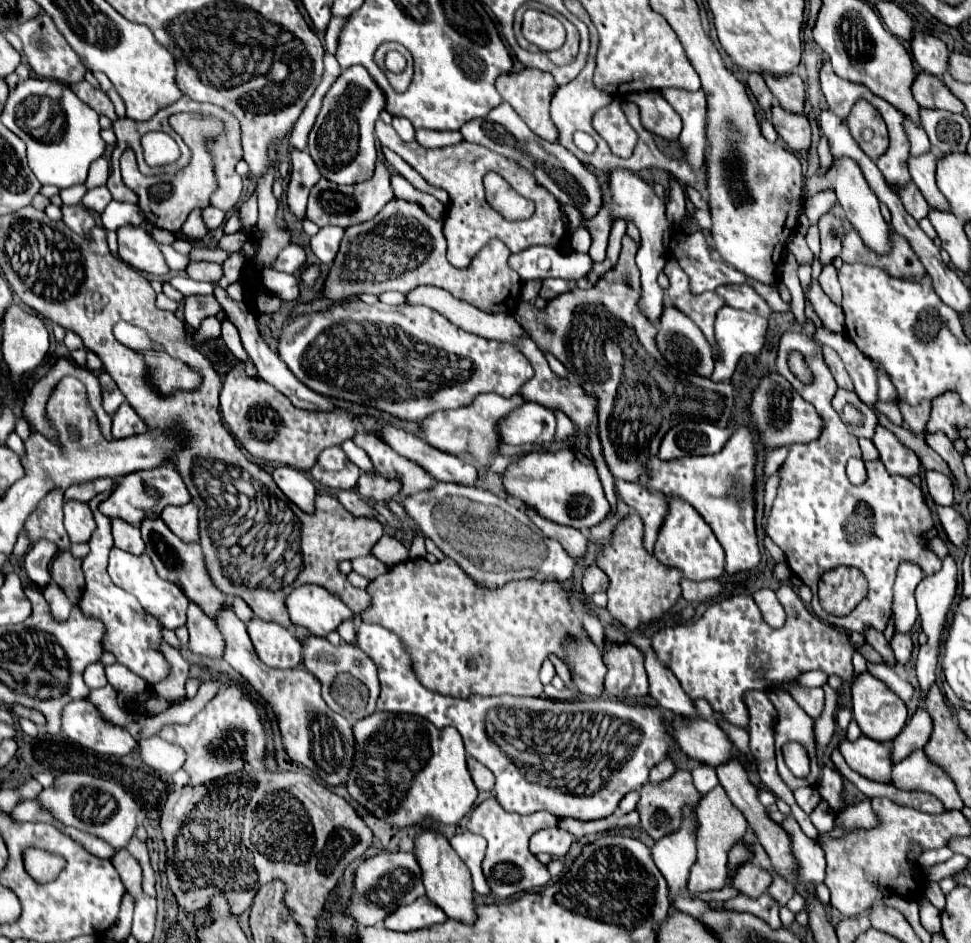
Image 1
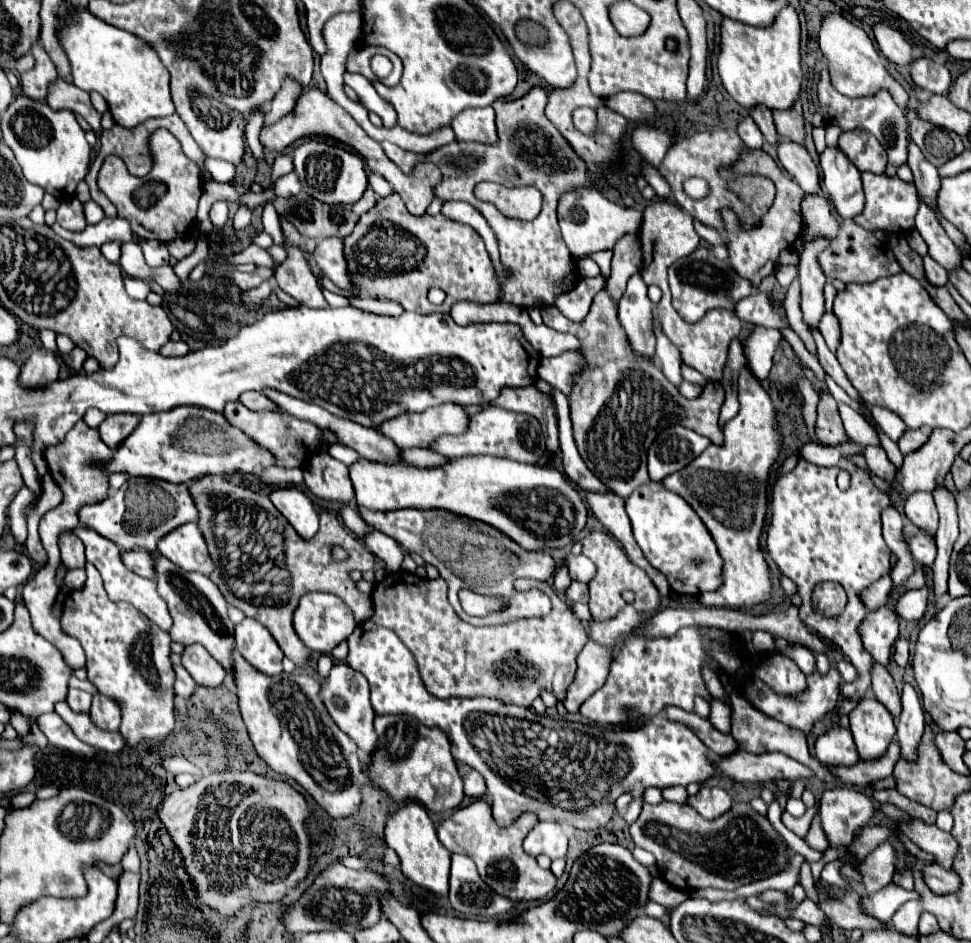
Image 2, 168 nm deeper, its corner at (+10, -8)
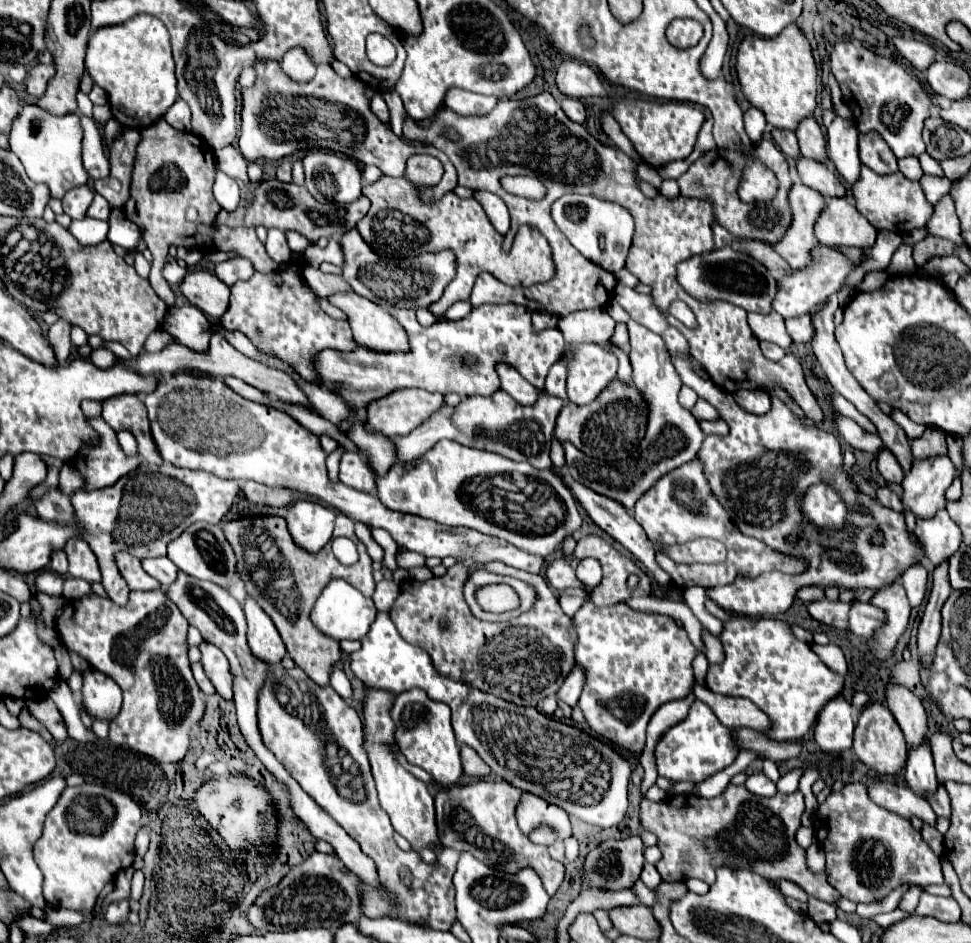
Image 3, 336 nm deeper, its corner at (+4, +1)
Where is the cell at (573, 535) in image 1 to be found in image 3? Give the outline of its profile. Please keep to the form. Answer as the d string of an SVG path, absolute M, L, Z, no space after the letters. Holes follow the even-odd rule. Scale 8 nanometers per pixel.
M586 558L578 564L576 568L576 578L586 586L586 590L592 590L600 584L602 580L602 568L600 568L600 562L594 560L594 558Z

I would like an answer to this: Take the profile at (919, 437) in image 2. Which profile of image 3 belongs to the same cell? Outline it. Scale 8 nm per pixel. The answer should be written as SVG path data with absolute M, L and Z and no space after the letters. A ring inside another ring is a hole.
M928 428L922 438L912 440L912 454L914 458L934 458L934 454L948 454L946 434L938 428Z

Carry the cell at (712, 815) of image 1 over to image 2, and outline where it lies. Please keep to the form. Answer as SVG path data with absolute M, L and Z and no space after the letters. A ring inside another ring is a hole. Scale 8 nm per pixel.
M702 787L696 795L688 797L686 801L696 813L700 813L702 819L714 821L722 817L732 807L730 795L720 787Z

